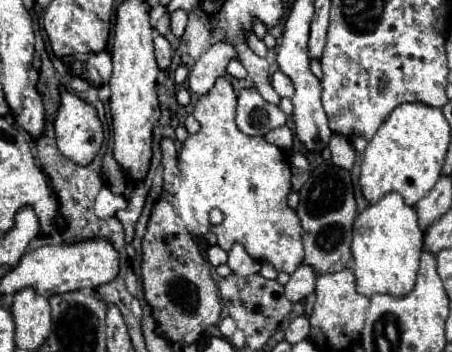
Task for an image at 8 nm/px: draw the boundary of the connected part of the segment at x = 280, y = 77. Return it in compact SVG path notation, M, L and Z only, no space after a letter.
M277 71L277 73L271 77L271 85L273 85L273 89L279 93L279 97L293 97L293 81L291 81L285 73Z

